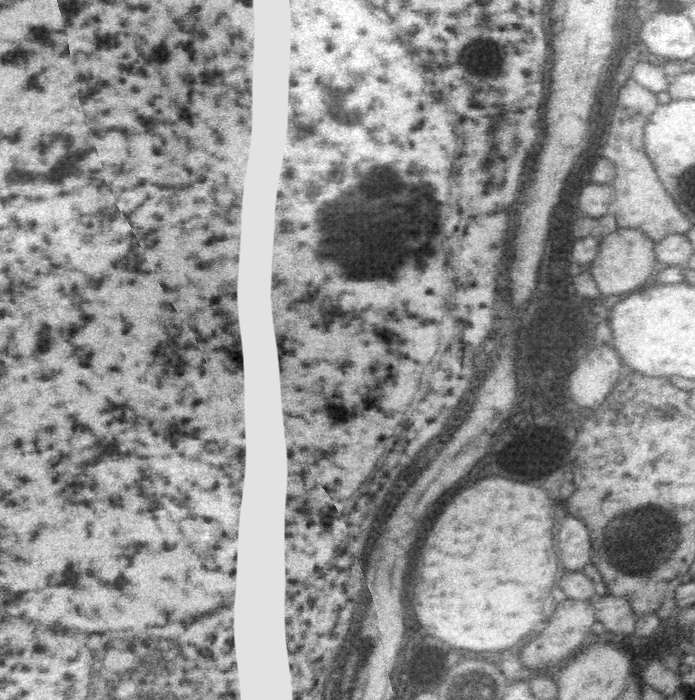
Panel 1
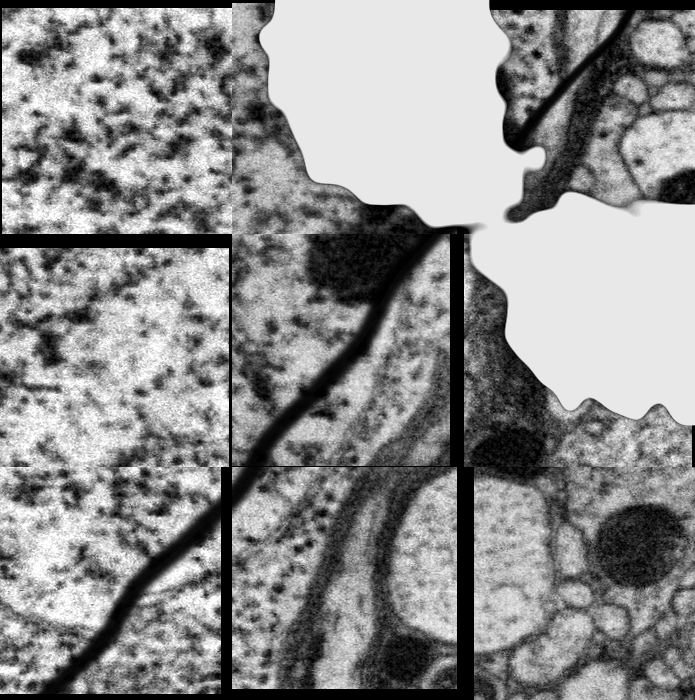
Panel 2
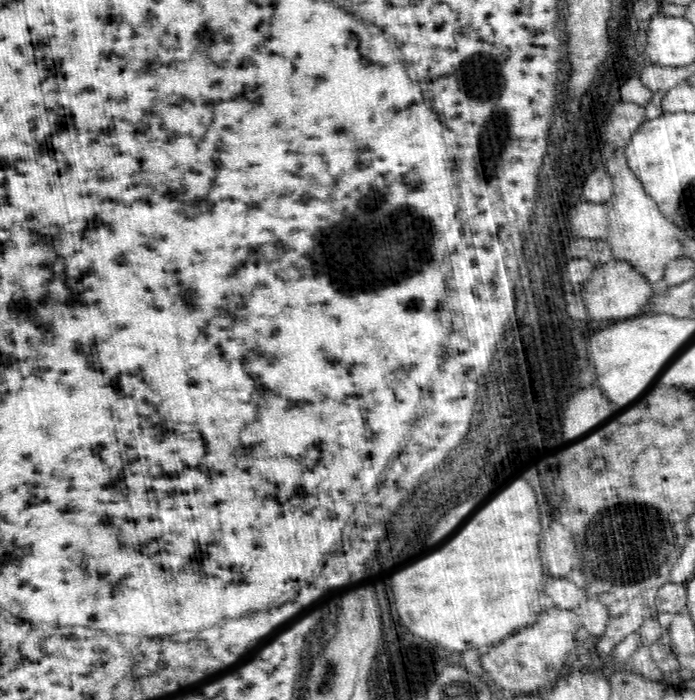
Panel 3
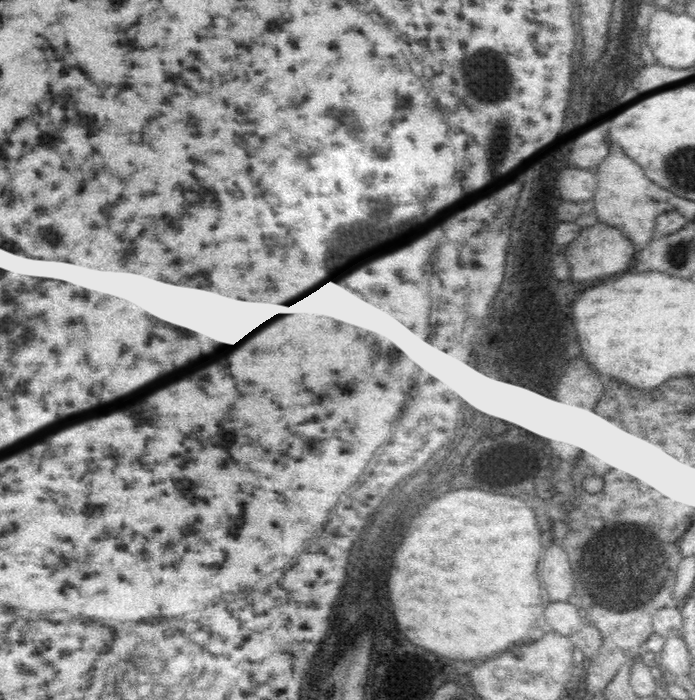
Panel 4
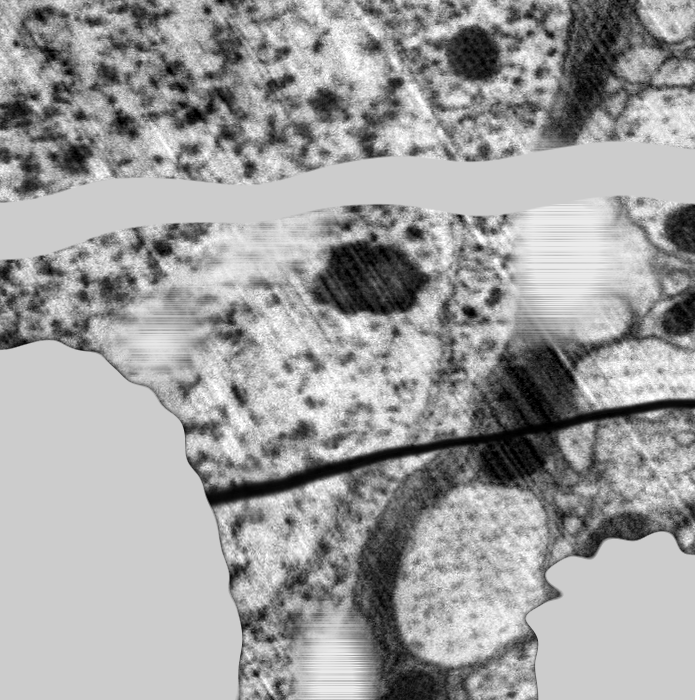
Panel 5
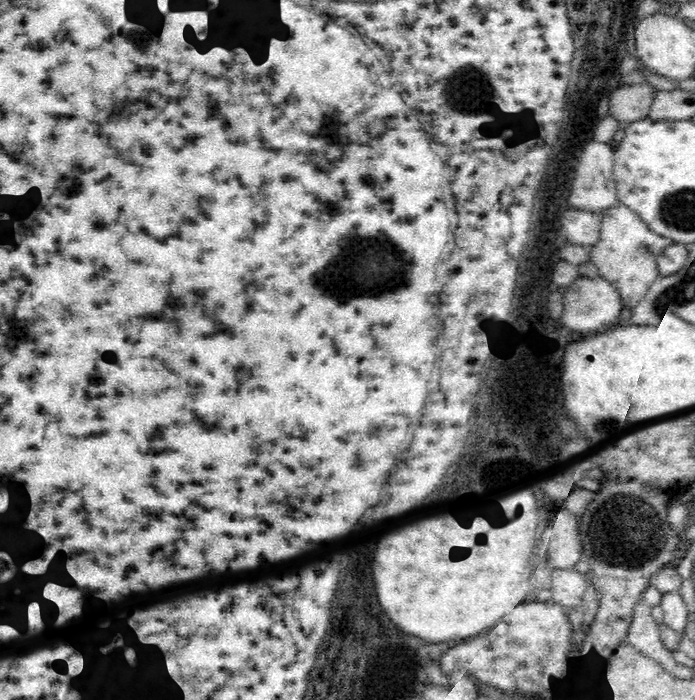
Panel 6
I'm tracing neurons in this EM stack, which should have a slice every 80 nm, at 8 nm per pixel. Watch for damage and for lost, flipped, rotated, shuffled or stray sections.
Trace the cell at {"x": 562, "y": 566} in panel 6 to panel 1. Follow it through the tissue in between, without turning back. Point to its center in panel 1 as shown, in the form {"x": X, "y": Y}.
{"x": 575, "y": 543}

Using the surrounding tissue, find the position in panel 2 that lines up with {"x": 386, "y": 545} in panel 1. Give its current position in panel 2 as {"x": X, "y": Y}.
{"x": 355, "y": 532}

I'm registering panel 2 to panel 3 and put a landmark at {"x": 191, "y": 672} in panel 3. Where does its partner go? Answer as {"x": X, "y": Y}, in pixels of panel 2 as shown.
{"x": 151, "y": 636}

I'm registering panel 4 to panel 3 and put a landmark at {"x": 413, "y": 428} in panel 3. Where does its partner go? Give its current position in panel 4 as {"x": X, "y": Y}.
{"x": 395, "y": 426}

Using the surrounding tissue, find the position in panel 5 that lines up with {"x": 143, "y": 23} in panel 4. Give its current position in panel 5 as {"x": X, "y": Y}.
{"x": 132, "y": 18}

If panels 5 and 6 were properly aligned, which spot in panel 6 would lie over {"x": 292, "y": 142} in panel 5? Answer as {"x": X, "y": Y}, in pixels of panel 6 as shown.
{"x": 291, "y": 168}

